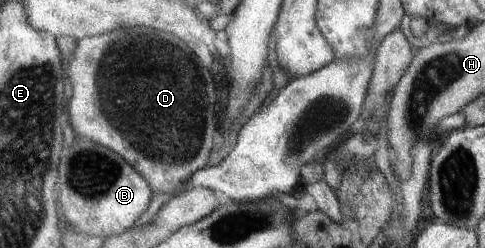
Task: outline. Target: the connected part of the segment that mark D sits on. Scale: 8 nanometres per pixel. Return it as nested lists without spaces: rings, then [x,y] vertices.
[[[148,27],[120,28],[108,34],[78,39],[66,75],[73,89],[66,112],[70,114],[68,119],[74,132],[121,154],[147,178],[152,196],[164,194],[176,198],[188,192],[187,182],[192,182],[196,173],[208,167],[214,134],[218,130],[218,118],[212,116],[216,114],[218,90],[196,52],[178,36]]]

